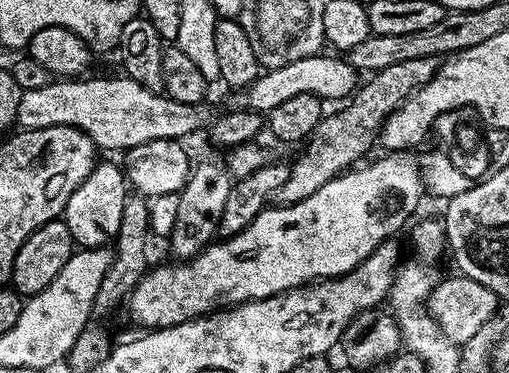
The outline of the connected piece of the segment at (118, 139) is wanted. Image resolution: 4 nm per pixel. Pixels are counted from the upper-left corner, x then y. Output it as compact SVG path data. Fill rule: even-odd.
M124 76L88 78L51 80L43 88L24 91L16 125L23 130L74 126L102 151L124 152L151 140L183 140L189 134L206 129L212 121L213 112L210 112L206 103L182 104L179 100L171 100L164 93L151 92Z

